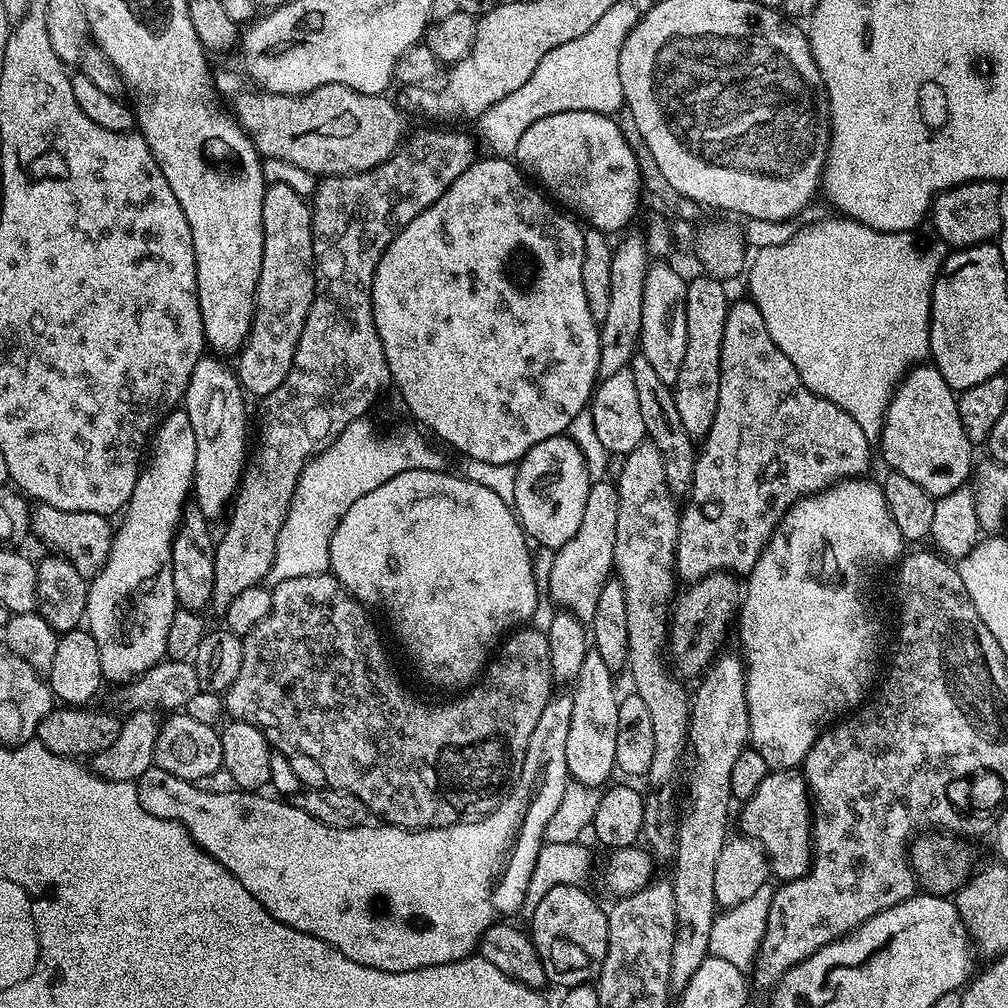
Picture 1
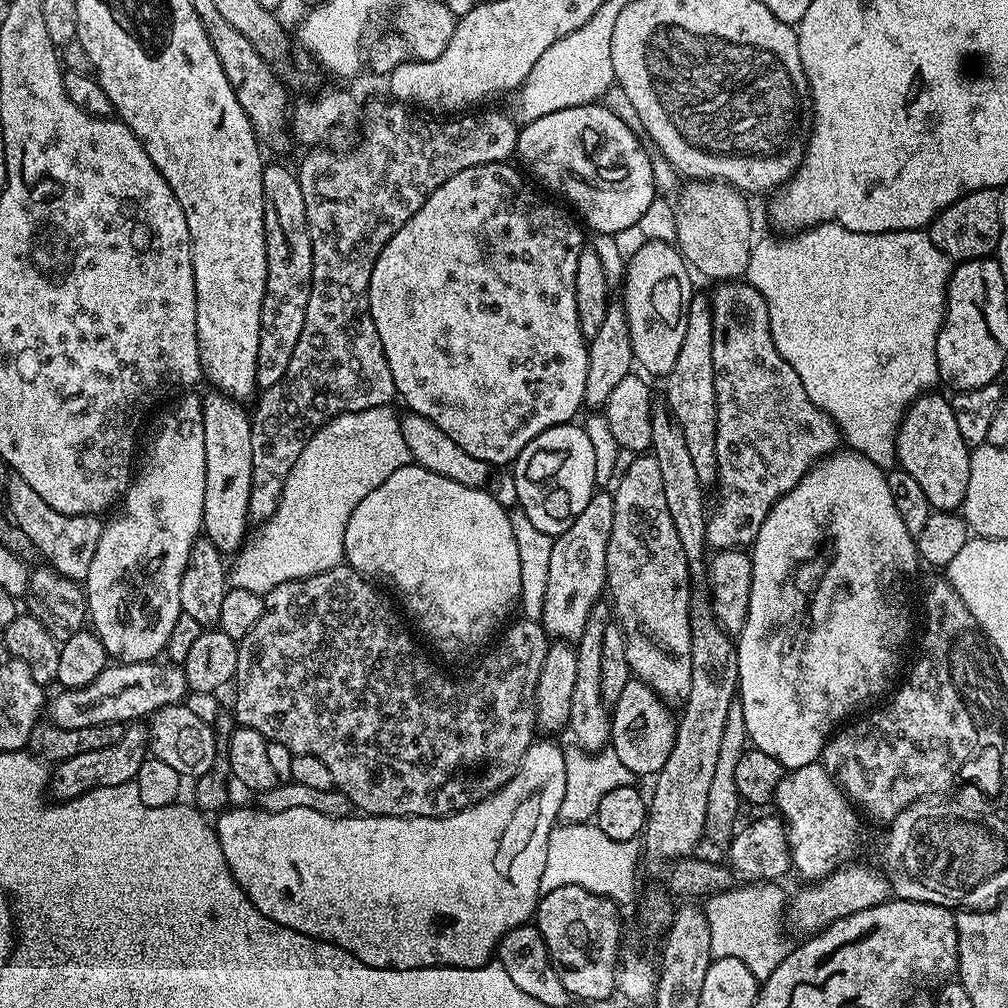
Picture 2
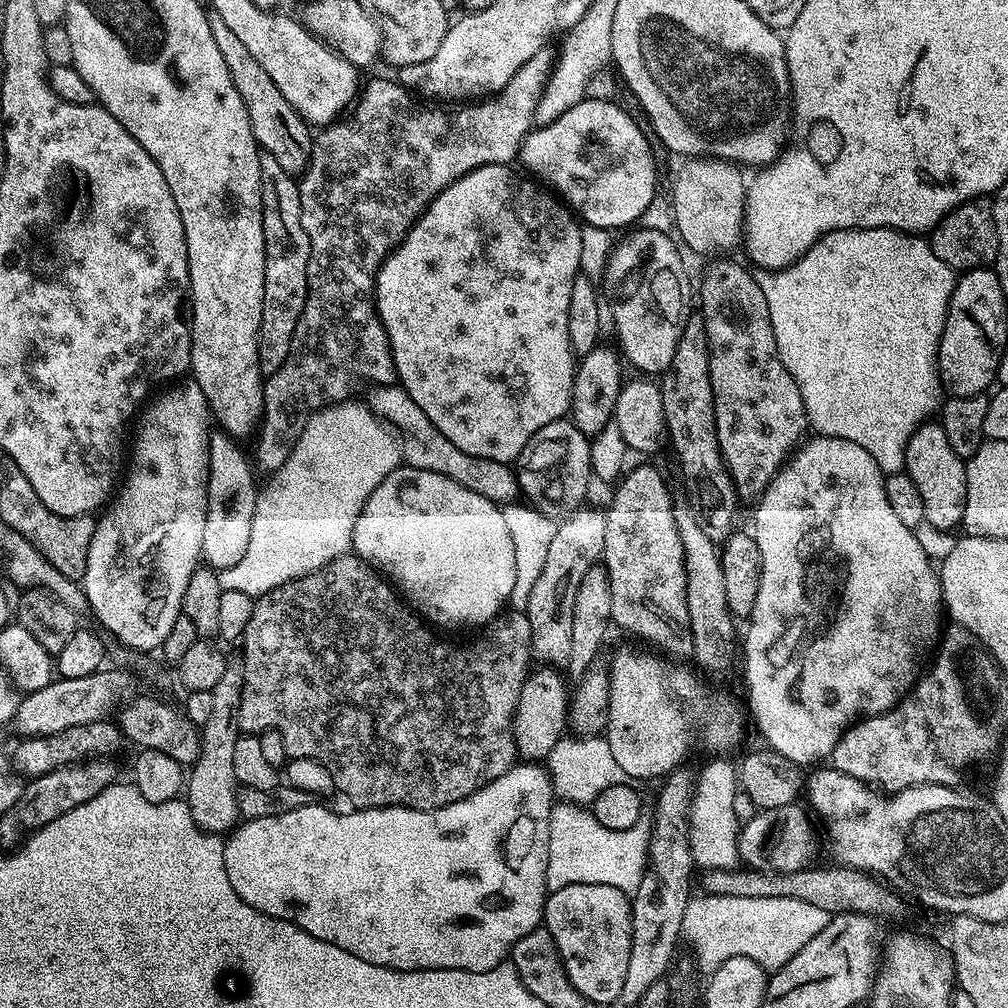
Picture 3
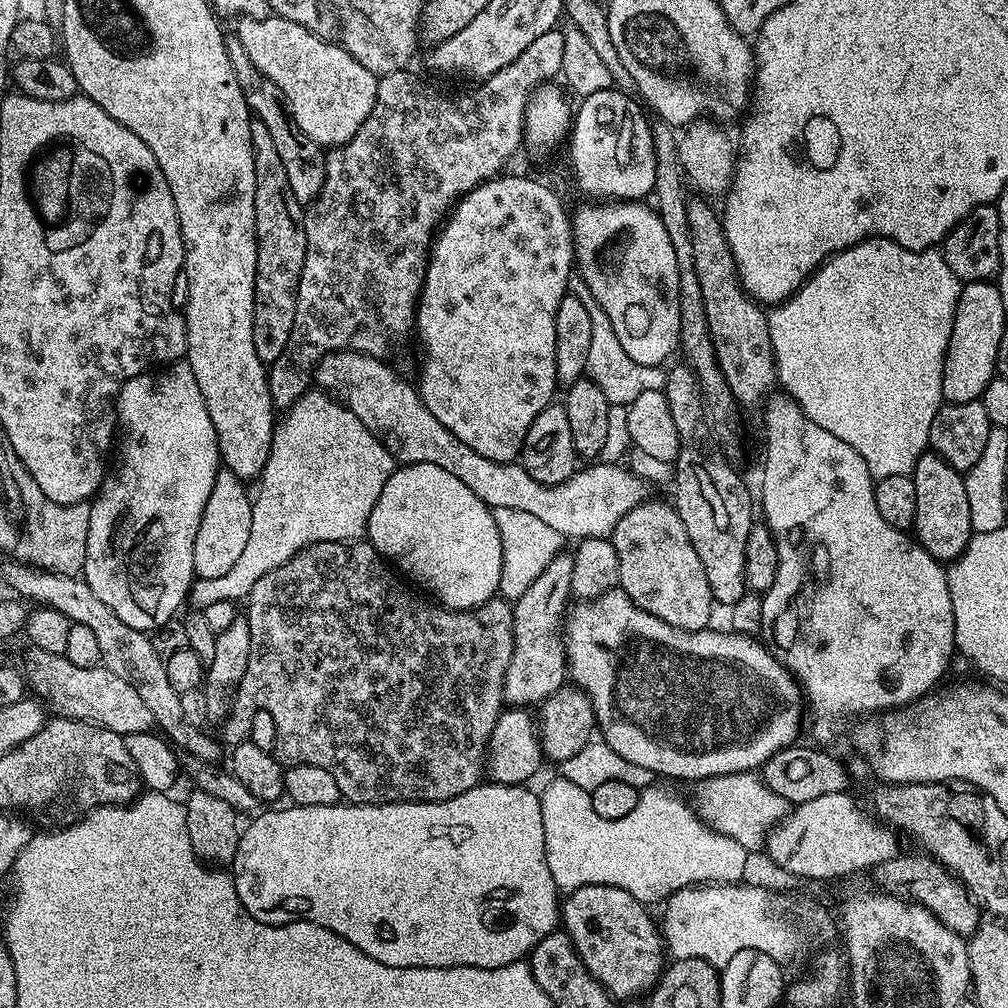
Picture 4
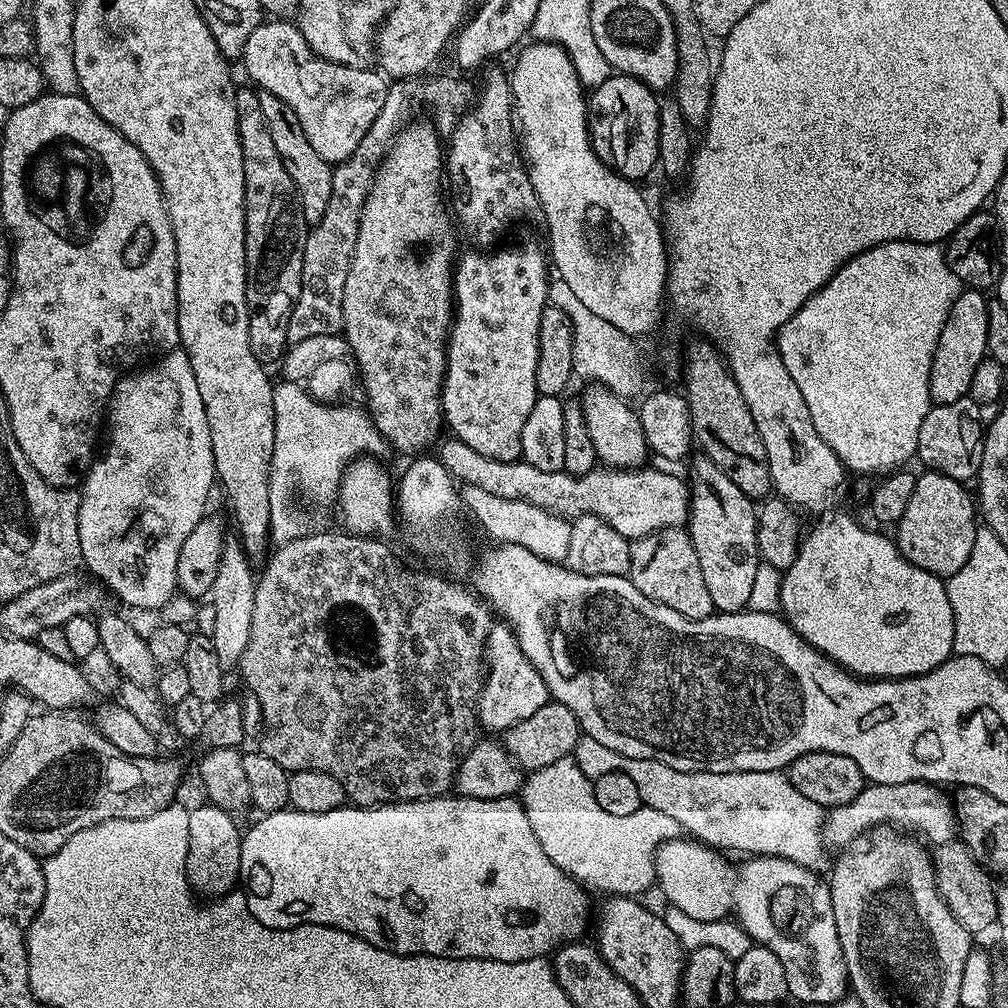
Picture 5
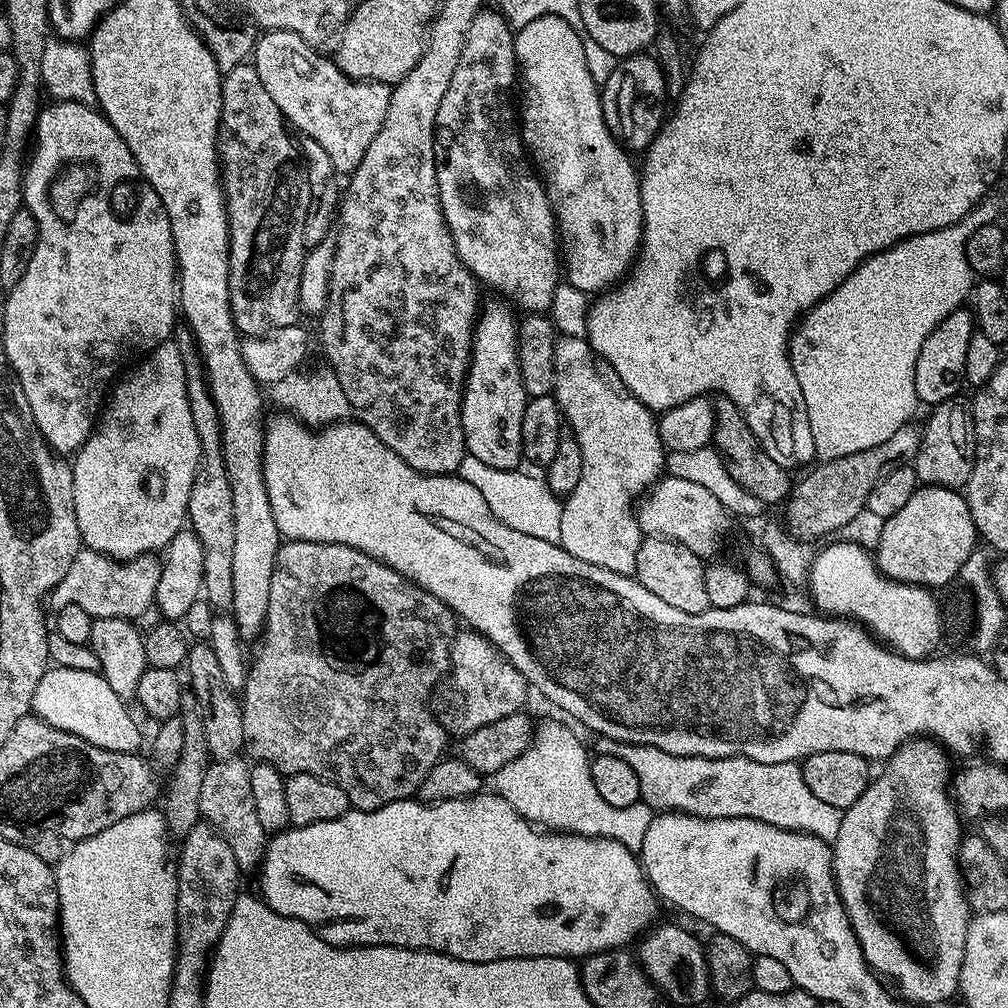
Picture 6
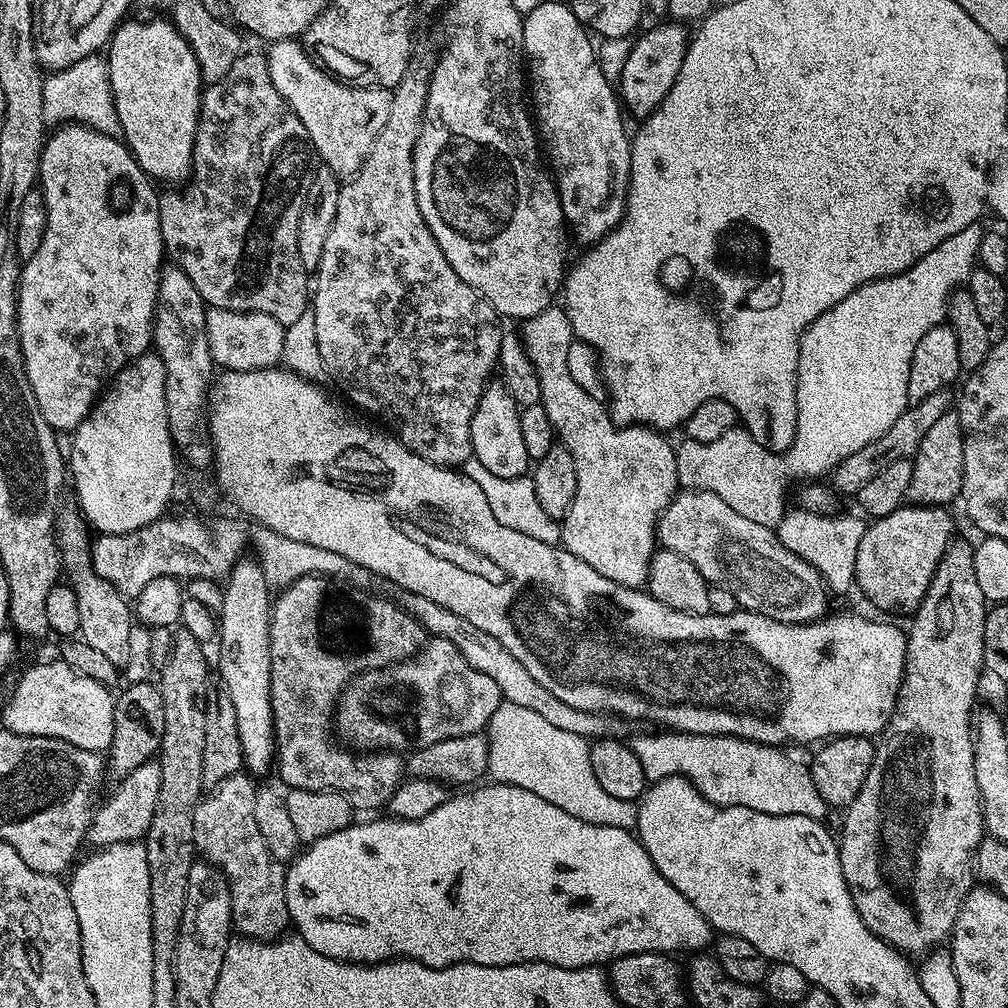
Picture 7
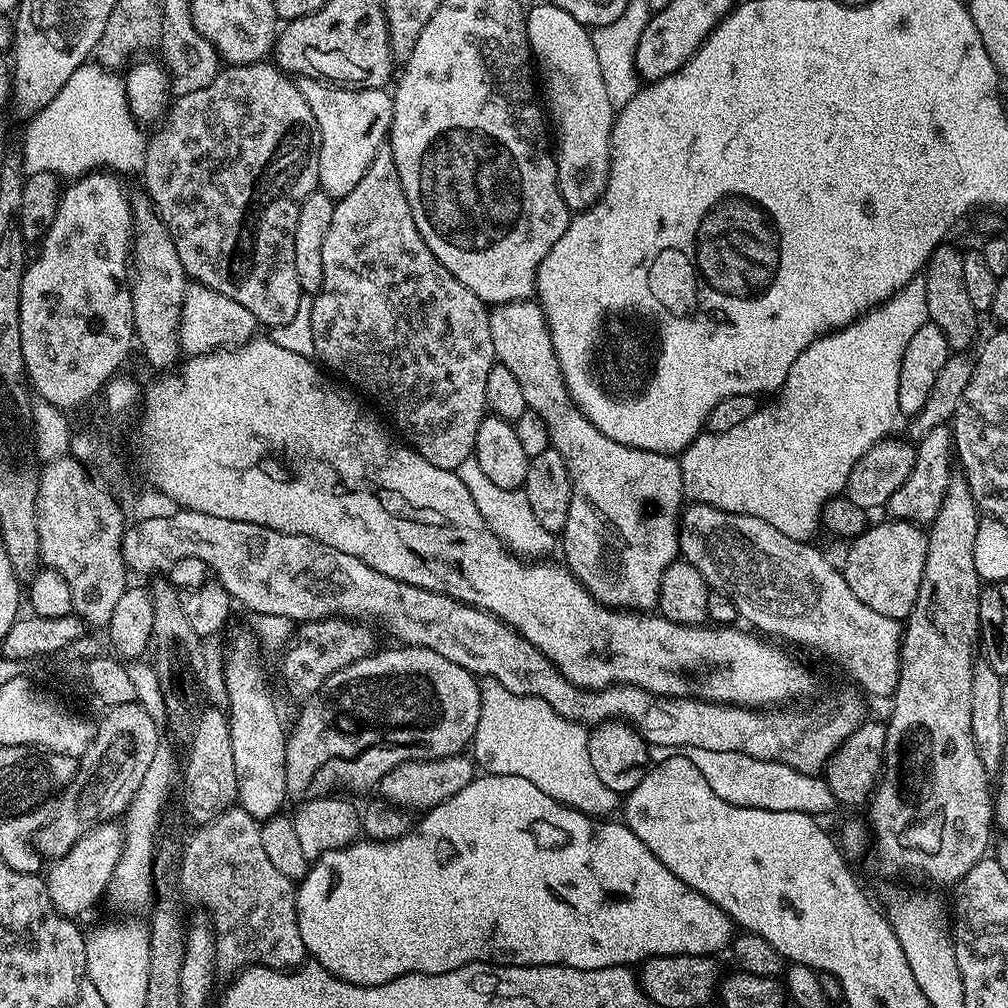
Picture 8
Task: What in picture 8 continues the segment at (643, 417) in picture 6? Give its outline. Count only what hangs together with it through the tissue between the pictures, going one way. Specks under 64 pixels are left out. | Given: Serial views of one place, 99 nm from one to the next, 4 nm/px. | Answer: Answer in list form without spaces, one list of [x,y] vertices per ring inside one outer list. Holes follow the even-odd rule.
[[[535,299],[515,300],[509,304],[495,305],[489,311],[488,318],[490,320],[490,338],[494,338],[494,354],[496,355],[497,361],[504,364],[514,374],[514,378],[518,378],[518,382],[522,386],[522,394],[526,394],[526,398],[528,399],[529,409],[544,423],[546,436],[550,441],[551,447],[556,448],[558,454],[562,454],[562,462],[566,462],[566,466],[570,470],[572,497],[570,498],[570,518],[566,518],[566,526],[562,533],[562,548],[564,544],[563,563],[576,575],[578,582],[582,582],[582,586],[586,591],[598,603],[605,604],[607,608],[619,608],[621,610],[643,613],[655,609],[660,602],[662,574],[666,574],[666,570],[680,556],[680,518],[682,512],[682,503],[680,504],[680,500],[683,501],[685,499],[685,494],[679,459],[676,456],[663,456],[650,450],[638,450],[630,446],[622,446],[622,442],[614,442],[614,438],[606,438],[606,434],[602,434],[602,430],[595,428],[584,417],[584,411],[568,395],[568,387],[564,381],[564,372],[560,369],[556,351],[552,345],[552,335],[548,329],[548,319],[544,317],[544,312]]]

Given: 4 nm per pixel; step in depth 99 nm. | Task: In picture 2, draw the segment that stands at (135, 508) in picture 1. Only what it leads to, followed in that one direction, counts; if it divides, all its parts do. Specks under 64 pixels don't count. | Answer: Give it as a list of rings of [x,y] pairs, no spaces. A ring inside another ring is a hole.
[[[192,394],[181,395],[184,397],[173,408],[168,408],[161,414],[160,421],[156,424],[156,433],[153,434],[152,441],[149,442],[148,449],[144,452],[144,461],[141,464],[139,461],[128,485],[128,491],[122,497],[122,503],[119,505],[119,508],[121,507],[120,513],[112,521],[107,521],[104,524],[102,534],[98,538],[98,550],[94,550],[94,562],[90,562],[90,574],[86,581],[90,628],[91,631],[96,633],[105,650],[108,651],[109,657],[121,664],[152,662],[163,653],[166,642],[170,638],[170,630],[174,630],[174,622],[178,622],[181,613],[180,583],[182,582],[182,574],[186,570],[192,549],[195,548],[197,539],[204,527],[206,448],[204,431],[202,430],[202,400],[199,395],[197,397],[188,395]]]

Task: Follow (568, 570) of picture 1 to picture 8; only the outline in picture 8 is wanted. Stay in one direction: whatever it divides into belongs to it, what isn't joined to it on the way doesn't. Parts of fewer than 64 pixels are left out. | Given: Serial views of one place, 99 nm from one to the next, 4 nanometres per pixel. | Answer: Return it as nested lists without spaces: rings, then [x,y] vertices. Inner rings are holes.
[[[407,646],[395,647],[388,648],[385,652],[377,650],[371,656],[362,658],[358,662],[330,674],[330,678],[326,678],[326,682],[322,682],[322,686],[318,686],[316,693],[299,705],[300,717],[297,718],[293,728],[291,725],[286,742],[286,790],[289,801],[303,802],[319,796],[330,796],[340,790],[343,784],[348,788],[368,788],[371,784],[373,787],[379,785],[380,779],[390,770],[394,770],[394,766],[402,766],[402,762],[458,756],[471,745],[472,735],[478,730],[478,718],[482,710],[481,681],[462,666],[450,662],[450,658],[442,658],[442,654],[434,654],[434,650]]]

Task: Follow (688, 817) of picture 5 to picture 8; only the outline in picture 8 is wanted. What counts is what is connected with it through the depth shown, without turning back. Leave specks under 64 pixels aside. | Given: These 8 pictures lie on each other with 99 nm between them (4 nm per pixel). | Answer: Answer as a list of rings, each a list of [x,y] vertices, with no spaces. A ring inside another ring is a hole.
[[[697,748],[691,749],[690,759],[698,770],[702,770],[702,778],[710,782],[710,790],[714,790],[722,802],[730,802],[734,806],[758,810],[794,810],[817,818],[837,807],[834,794],[830,794],[830,786],[824,779],[819,775],[802,774],[794,770],[794,766],[786,766],[782,762],[752,758],[750,754],[741,752]]]

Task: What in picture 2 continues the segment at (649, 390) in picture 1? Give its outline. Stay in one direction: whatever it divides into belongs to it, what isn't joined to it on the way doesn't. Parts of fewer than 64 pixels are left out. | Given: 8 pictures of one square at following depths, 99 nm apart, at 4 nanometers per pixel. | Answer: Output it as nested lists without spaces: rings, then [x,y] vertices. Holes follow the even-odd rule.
[[[653,399],[650,414],[650,436],[652,447],[650,455],[656,459],[662,473],[662,491],[666,494],[666,510],[670,510],[670,518],[674,518],[674,526],[678,530],[678,538],[685,552],[705,551],[706,504],[704,508],[705,489],[698,482],[698,474],[694,470],[694,458],[690,458],[686,437],[682,434],[682,426],[678,426],[678,418],[670,410],[667,400]]]

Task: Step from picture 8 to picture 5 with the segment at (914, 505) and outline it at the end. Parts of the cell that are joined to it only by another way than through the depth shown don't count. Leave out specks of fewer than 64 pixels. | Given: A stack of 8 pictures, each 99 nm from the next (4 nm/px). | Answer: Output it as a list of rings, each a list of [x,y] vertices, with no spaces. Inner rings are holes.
[[[969,395],[963,396],[958,402],[933,403],[929,407],[926,418],[922,418],[922,430],[918,430],[916,447],[916,456],[924,463],[923,467],[927,471],[946,474],[946,478],[961,482],[977,479],[986,431],[985,421],[980,421],[980,412],[981,405]]]

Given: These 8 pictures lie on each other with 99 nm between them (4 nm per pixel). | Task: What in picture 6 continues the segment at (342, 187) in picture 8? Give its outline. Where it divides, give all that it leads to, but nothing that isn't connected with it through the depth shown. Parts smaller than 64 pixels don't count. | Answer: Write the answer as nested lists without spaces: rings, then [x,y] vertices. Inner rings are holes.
[[[268,30],[257,39],[250,62],[258,70],[262,86],[266,86],[270,98],[274,98],[274,106],[278,106],[285,121],[295,131],[297,128],[301,132],[301,137],[318,142],[318,146],[322,146],[322,150],[330,154],[330,162],[334,162],[337,173],[351,174],[358,166],[358,162],[362,162],[370,142],[374,142],[374,134],[382,130],[382,122],[390,106],[392,88],[386,84],[379,84],[377,80],[353,80],[329,57],[327,60],[316,52],[319,51],[313,45],[307,44],[298,34]]]

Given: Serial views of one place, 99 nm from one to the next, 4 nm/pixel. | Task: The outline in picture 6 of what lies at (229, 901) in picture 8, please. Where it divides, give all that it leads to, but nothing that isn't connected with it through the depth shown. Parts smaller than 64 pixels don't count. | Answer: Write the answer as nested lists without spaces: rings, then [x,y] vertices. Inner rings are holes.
[[[240,758],[217,759],[209,763],[202,778],[200,795],[201,817],[217,828],[226,842],[230,842],[230,850],[234,850],[234,858],[241,870],[255,869],[263,861],[266,847],[266,833],[262,822],[258,822],[258,810],[254,810],[248,769],[249,765],[243,764]]]

